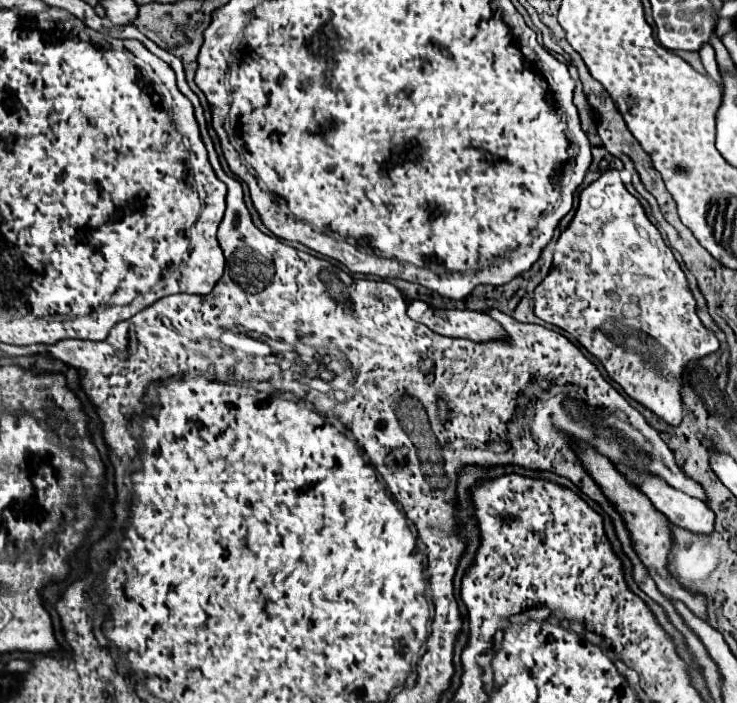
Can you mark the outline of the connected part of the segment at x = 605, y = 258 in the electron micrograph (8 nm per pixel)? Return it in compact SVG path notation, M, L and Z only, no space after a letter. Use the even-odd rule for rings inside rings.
M606 170L598 180L586 186L580 192L578 210L580 214L574 214L574 220L562 230L556 242L554 262L548 276L534 292L534 312L544 322L568 332L590 354L594 354L604 364L612 380L616 380L632 400L652 410L664 422L678 426L684 416L680 392L684 386L682 374L686 362L700 360L716 352L720 342L696 316L696 300L688 288L684 270L676 262L658 228L648 220L642 204L626 190L618 170ZM626 304L634 304L628 308L634 308L638 314L636 318L628 318L624 314Z

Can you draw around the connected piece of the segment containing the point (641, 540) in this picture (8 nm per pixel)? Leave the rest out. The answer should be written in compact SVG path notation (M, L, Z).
M584 450L584 460L588 462L588 470L592 470L592 478L596 478L596 482L600 482L600 488L604 490L604 494L608 494L608 498L612 498L612 502L616 502L616 508L620 510L620 514L626 520L626 526L630 530L634 550L638 552L642 562L648 566L650 574L656 578L658 590L662 590L662 594L666 594L674 600L684 602L698 618L708 620L708 598L700 592L686 590L668 570L668 564L670 564L668 556L674 546L674 536L672 536L672 526L670 526L668 516L664 516L656 506L652 506L648 496L642 494L640 488L632 486L632 482L620 470L616 470L616 466L612 466L612 462L608 462L608 458L600 458L600 454L596 454L596 450Z

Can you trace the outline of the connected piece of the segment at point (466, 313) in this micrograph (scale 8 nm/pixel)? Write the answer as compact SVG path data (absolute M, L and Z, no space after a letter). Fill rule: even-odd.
M412 300L408 304L408 314L432 328L438 334L452 338L468 338L474 342L488 342L492 338L504 338L502 326L496 320L488 318L488 314L478 310L444 310L440 312L426 304L424 300Z

